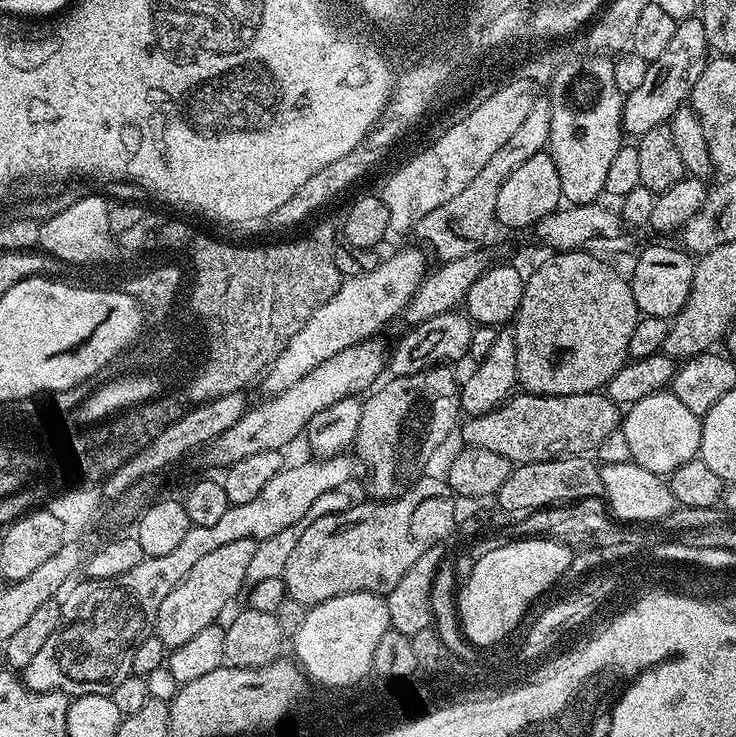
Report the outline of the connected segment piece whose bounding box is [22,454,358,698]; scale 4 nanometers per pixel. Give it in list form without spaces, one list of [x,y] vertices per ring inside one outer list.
[[[341,454],[311,459],[305,464],[289,463],[251,502],[231,505],[217,523],[212,523],[211,526],[192,525],[186,530],[186,538],[182,538],[182,543],[174,550],[170,550],[170,554],[145,556],[142,562],[138,562],[138,566],[126,570],[126,574],[118,574],[118,578],[101,580],[84,578],[84,581],[68,597],[67,595],[63,597],[58,630],[54,630],[54,634],[46,638],[42,650],[34,654],[30,666],[22,670],[24,685],[35,692],[65,692],[70,698],[86,694],[111,696],[112,691],[127,676],[133,675],[134,650],[138,650],[141,642],[153,635],[158,618],[158,606],[162,606],[162,598],[166,598],[166,594],[170,594],[170,590],[174,590],[174,586],[178,586],[178,582],[182,582],[186,574],[190,574],[191,568],[205,554],[218,550],[218,546],[226,546],[226,542],[238,542],[238,538],[257,542],[274,538],[274,534],[280,534],[282,530],[286,530],[286,526],[297,524],[306,514],[306,510],[314,506],[314,501],[322,498],[322,494],[343,489],[348,486],[344,484],[350,483],[356,476],[358,460],[355,455]]]

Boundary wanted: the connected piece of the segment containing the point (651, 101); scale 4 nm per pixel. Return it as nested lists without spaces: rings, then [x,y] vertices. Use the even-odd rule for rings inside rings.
[[[699,15],[689,20],[681,20],[674,30],[674,38],[666,45],[666,54],[662,58],[651,61],[646,70],[646,78],[630,95],[624,97],[621,129],[632,138],[646,134],[646,130],[654,130],[659,124],[667,124],[679,108],[685,107],[686,101],[694,90],[694,82],[708,65],[710,49],[706,38],[706,26],[702,26]]]

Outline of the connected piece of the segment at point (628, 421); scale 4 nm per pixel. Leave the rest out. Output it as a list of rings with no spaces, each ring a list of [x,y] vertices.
[[[670,390],[655,392],[650,394],[650,398],[642,398],[642,402],[634,402],[622,416],[622,430],[630,446],[631,463],[642,466],[659,476],[667,477],[674,470],[678,470],[678,466],[699,457],[701,423],[701,417],[690,414],[686,402],[679,400]]]

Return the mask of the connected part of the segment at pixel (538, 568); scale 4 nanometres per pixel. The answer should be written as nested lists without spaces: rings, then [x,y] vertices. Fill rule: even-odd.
[[[547,538],[516,540],[490,554],[475,557],[468,581],[458,588],[458,623],[463,637],[472,644],[480,641],[487,643],[516,623],[516,617],[524,610],[528,600],[541,589],[549,591],[552,583],[572,564],[574,553],[565,544]]]

